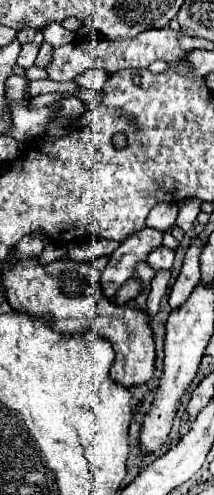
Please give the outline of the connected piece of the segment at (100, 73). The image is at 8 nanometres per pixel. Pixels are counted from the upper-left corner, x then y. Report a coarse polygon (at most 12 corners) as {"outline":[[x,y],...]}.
{"outline":[[88,69],[74,77],[78,87],[100,91],[106,69]]}

